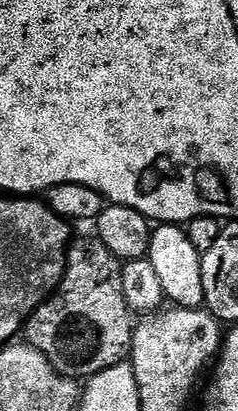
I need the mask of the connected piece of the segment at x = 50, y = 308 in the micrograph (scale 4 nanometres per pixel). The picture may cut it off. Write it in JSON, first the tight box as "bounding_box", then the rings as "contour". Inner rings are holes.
{"bounding_box":[25,237,136,381],"contour":[[[96,237],[75,238],[66,254],[66,272],[62,283],[45,303],[36,308],[25,325],[25,342],[44,353],[50,364],[69,379],[85,381],[104,369],[112,369],[112,365],[127,362],[134,340],[136,319],[124,297],[122,264],[123,260],[116,258],[108,249],[108,245],[104,245]]]}

